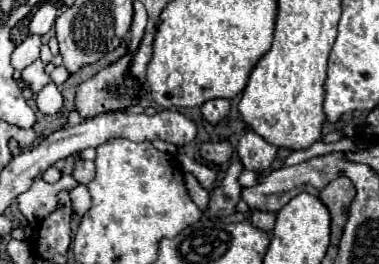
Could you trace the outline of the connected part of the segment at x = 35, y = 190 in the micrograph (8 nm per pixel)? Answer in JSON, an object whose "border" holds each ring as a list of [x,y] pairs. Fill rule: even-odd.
{"border":[[[63,175],[62,179],[54,185],[38,179],[36,183],[32,183],[32,187],[22,193],[16,203],[20,207],[20,213],[30,221],[30,223],[40,223],[40,219],[48,217],[56,205],[58,205],[58,193],[62,190],[70,191],[74,189],[78,183],[72,175]]]}

